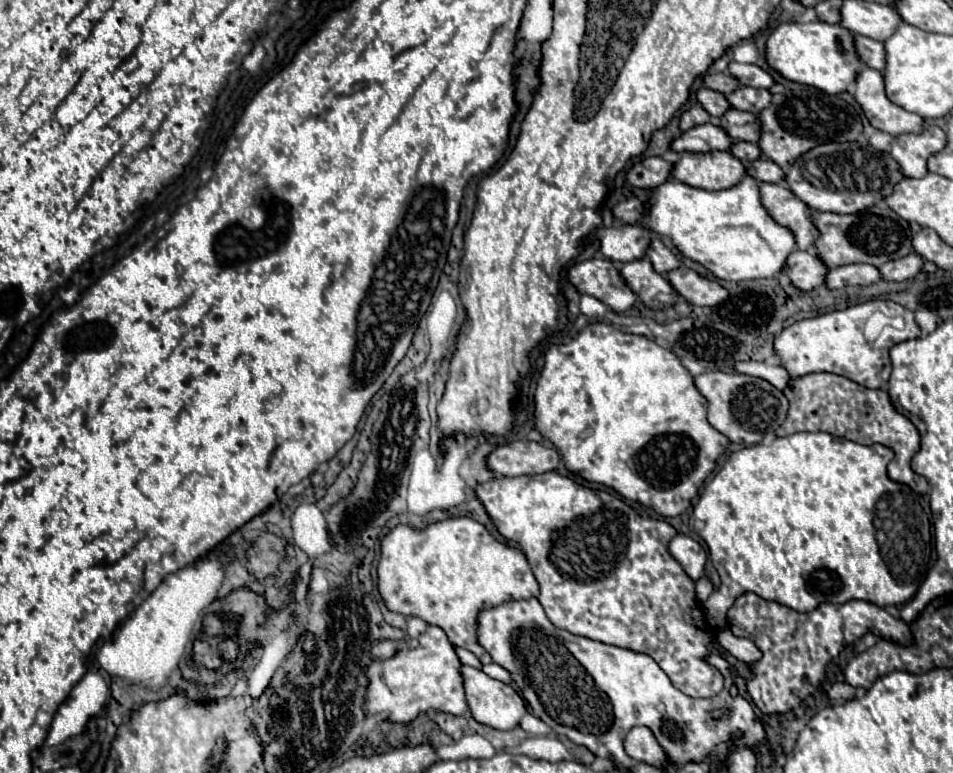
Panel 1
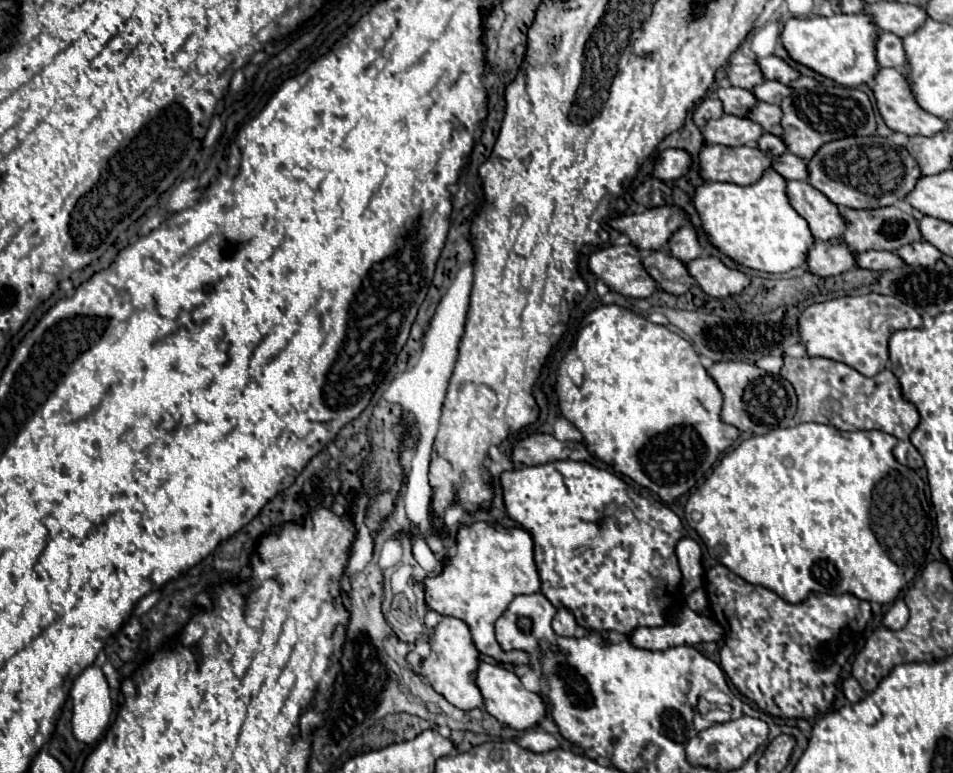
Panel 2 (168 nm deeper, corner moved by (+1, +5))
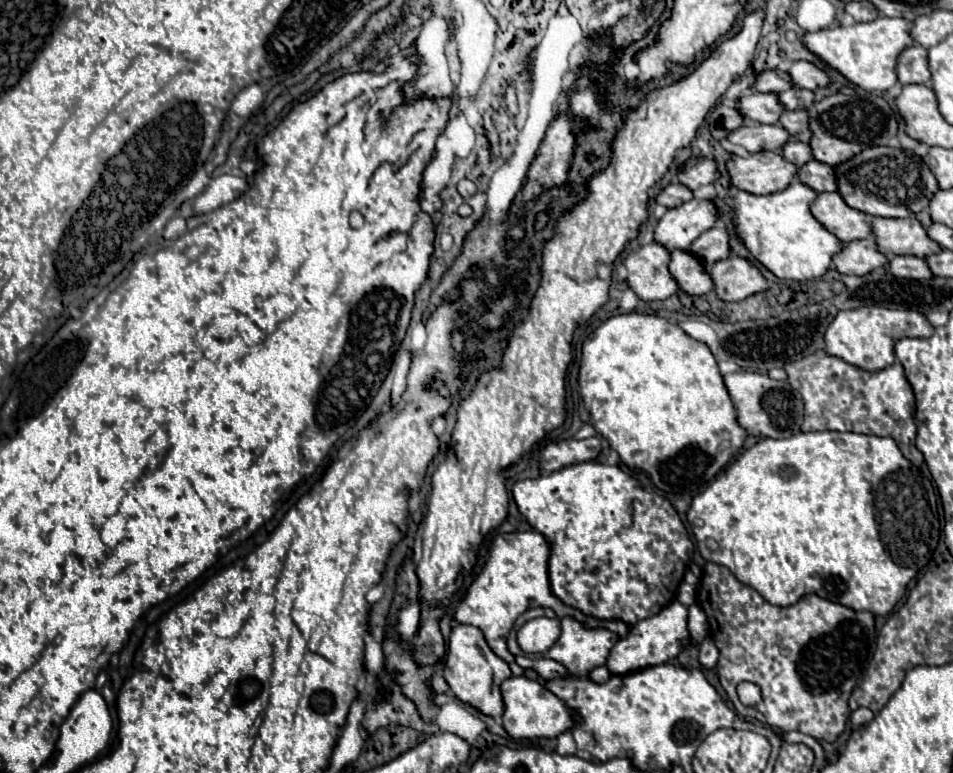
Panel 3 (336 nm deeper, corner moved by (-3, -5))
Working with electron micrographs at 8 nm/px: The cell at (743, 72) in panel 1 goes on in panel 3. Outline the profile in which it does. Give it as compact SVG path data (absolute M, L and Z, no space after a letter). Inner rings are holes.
M796 62L788 70L788 74L792 78L792 84L796 88L804 88L804 90L816 90L816 88L828 86L828 82L830 82L828 76L810 62Z

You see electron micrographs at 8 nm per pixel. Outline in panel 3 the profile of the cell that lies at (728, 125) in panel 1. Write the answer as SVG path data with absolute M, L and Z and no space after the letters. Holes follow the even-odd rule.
M786 110L786 112L782 112L780 126L792 136L792 140L798 140L798 142L808 142L810 140L808 112L806 110L796 110L796 112Z

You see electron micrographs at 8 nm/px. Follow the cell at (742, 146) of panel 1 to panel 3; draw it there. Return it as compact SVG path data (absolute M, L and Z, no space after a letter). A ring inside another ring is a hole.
M796 140L786 142L786 144L782 146L780 154L782 154L784 160L788 160L788 162L792 162L792 164L796 164L796 166L802 166L802 164L806 164L806 162L812 158L810 146L804 144L804 142L796 142Z

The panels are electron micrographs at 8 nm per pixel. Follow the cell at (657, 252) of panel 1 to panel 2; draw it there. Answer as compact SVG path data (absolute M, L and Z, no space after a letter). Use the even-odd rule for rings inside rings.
M692 226L680 228L668 242L666 250L674 254L676 258L682 258L682 262L690 262L702 254L702 246L698 242L698 232Z

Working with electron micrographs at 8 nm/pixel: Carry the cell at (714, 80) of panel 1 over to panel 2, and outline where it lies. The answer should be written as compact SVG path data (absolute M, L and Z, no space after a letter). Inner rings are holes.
M737 51L728 62L728 80L732 82L732 86L754 90L764 82L764 74L755 60Z

